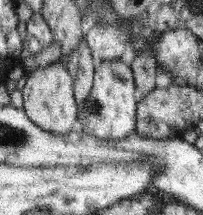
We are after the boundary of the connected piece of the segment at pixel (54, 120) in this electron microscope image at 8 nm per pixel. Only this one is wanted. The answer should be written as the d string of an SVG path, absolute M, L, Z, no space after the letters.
M57 59L56 63L25 74L27 83L22 89L24 110L27 117L41 129L51 133L69 133L76 130L77 105L74 84L67 67Z

